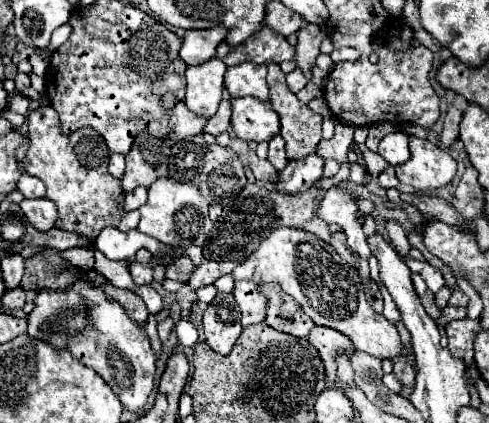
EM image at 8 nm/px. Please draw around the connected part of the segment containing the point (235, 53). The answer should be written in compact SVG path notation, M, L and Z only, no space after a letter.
M263 27L257 37L251 37L247 43L239 47L229 47L227 43L219 43L217 57L225 61L225 65L233 67L245 61L255 63L281 63L281 61L295 61L295 49L287 43L287 39L267 27Z

